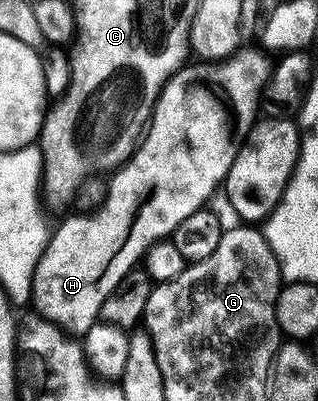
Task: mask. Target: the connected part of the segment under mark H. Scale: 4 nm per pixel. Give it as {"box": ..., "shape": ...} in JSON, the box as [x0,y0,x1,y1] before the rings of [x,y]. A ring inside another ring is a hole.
{"box":[31,49,271,337],"shape":[[[238,49],[233,52],[227,59],[220,61],[197,61],[197,64],[186,65],[177,71],[165,83],[165,88],[161,91],[161,96],[157,99],[157,104],[153,106],[153,118],[149,120],[147,130],[144,132],[143,138],[138,142],[136,151],[133,152],[128,163],[124,164],[112,176],[113,179],[109,183],[109,196],[105,199],[105,204],[98,209],[94,215],[73,215],[70,219],[62,221],[58,227],[49,236],[49,244],[45,247],[45,252],[41,255],[39,265],[33,274],[33,298],[31,300],[36,314],[48,319],[54,326],[61,328],[62,331],[73,337],[84,337],[87,332],[93,328],[93,324],[98,322],[103,305],[107,301],[107,297],[121,287],[123,277],[127,272],[134,270],[144,260],[145,252],[149,250],[151,244],[164,240],[166,237],[172,236],[173,230],[179,225],[179,221],[183,221],[183,217],[191,217],[191,213],[202,210],[206,206],[205,203],[213,195],[213,190],[220,188],[224,184],[227,173],[231,169],[231,165],[237,156],[239,146],[238,137],[243,137],[253,128],[255,120],[259,115],[259,108],[263,103],[263,92],[269,83],[269,73],[271,70],[271,59],[269,59],[264,50],[261,51],[245,51],[246,49]],[[221,99],[233,99],[233,127],[229,124],[229,111],[225,108],[225,103]]]}

